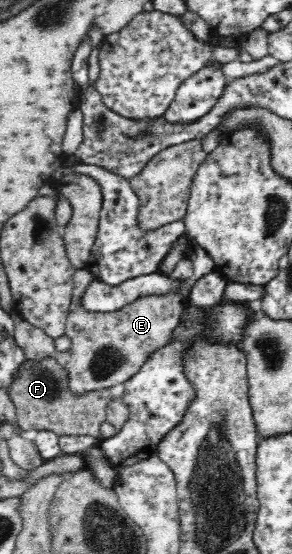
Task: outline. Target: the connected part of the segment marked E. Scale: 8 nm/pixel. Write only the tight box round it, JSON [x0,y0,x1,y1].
[53,268,189,396]

